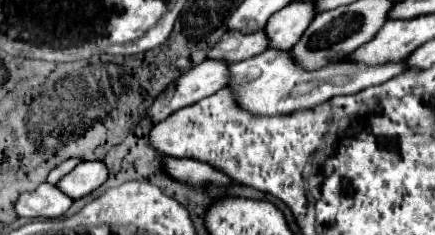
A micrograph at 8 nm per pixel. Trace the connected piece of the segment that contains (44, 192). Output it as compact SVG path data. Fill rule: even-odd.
M43 183L39 185L39 189L31 193L23 193L23 197L19 197L17 215L57 219L57 217L63 217L71 205L73 205L73 199L65 195L57 185Z

